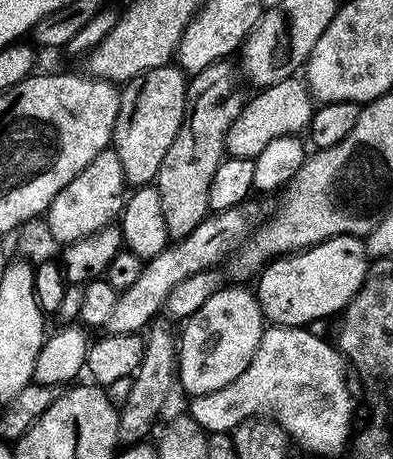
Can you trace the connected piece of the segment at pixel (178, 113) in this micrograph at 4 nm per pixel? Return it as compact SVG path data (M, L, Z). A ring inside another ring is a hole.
M168 63L139 74L120 89L119 114L113 127L111 147L119 154L119 162L123 162L126 185L149 186L156 181L163 157L185 120L186 87L186 73Z

